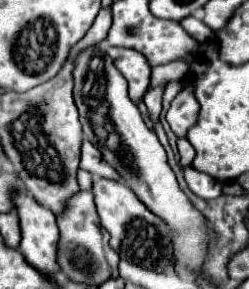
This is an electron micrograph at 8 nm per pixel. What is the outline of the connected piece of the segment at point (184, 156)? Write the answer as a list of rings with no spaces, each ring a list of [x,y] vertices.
[[[179,138],[177,148],[179,148],[179,162],[181,162],[181,166],[189,166],[193,162],[193,156],[195,156],[193,146],[189,146],[187,138]]]

